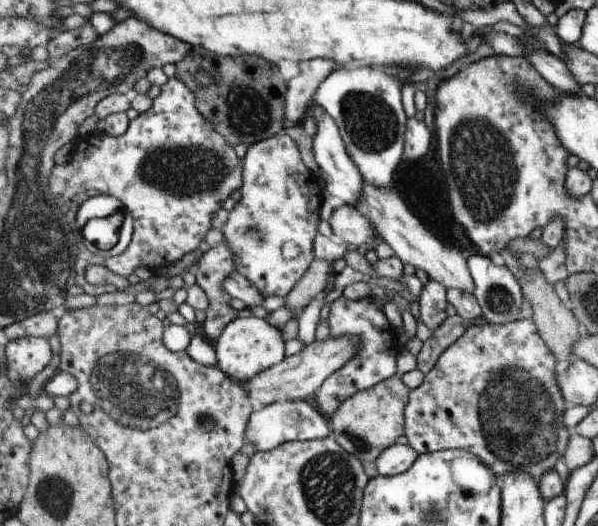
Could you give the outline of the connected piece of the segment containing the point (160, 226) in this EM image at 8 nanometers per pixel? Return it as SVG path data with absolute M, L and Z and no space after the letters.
M173 76L164 86L161 87L161 93L154 99L153 105L146 111L140 114L140 116L135 120L131 121L128 132L119 137L113 137L110 135L102 134L102 137L94 137L92 135L80 139L77 143L77 149L75 151L74 157L70 162L67 162L63 165L58 165L53 168L53 172L50 176L51 178L51 190L52 194L55 198L54 201L58 202L57 206L66 210L66 204L70 204L68 206L68 210L65 215L66 221L70 229L78 229L75 227L74 216L75 211L78 206L82 206L88 199L92 197L97 197L100 195L110 195L111 197L116 196L118 200L120 200L122 204L122 208L128 208L128 211L131 213L131 216L134 220L134 231L132 234L132 242L129 244L129 247L121 254L116 255L115 257L110 257L109 259L105 259L104 257L100 257L97 254L92 254L88 248L86 248L83 244L78 244L78 256L76 256L76 262L74 263L74 270L76 270L76 274L79 274L79 286L81 286L87 294L100 296L100 294L106 294L106 292L114 292L116 289L114 284L109 282L101 282L99 285L90 284L88 280L86 280L86 276L84 273L87 268L90 266L94 266L94 264L99 264L100 266L106 267L108 270L112 271L115 274L120 276L130 276L138 266L143 266L151 271L158 270L164 267L170 267L175 262L178 262L181 258L184 258L186 254L195 251L200 244L202 244L202 240L206 238L206 234L214 228L212 226L212 220L214 220L214 216L216 216L216 212L222 208L222 204L230 198L230 194L234 192L234 190L238 190L240 192L243 187L244 182L244 166L245 162L238 158L238 154L236 154L236 150L234 150L234 145L230 146L227 138L220 134L216 130L216 127L212 124L211 120L208 120L201 111L198 110L196 106L196 95L193 90L190 90L190 87L184 82L182 79L179 79L177 76Z

